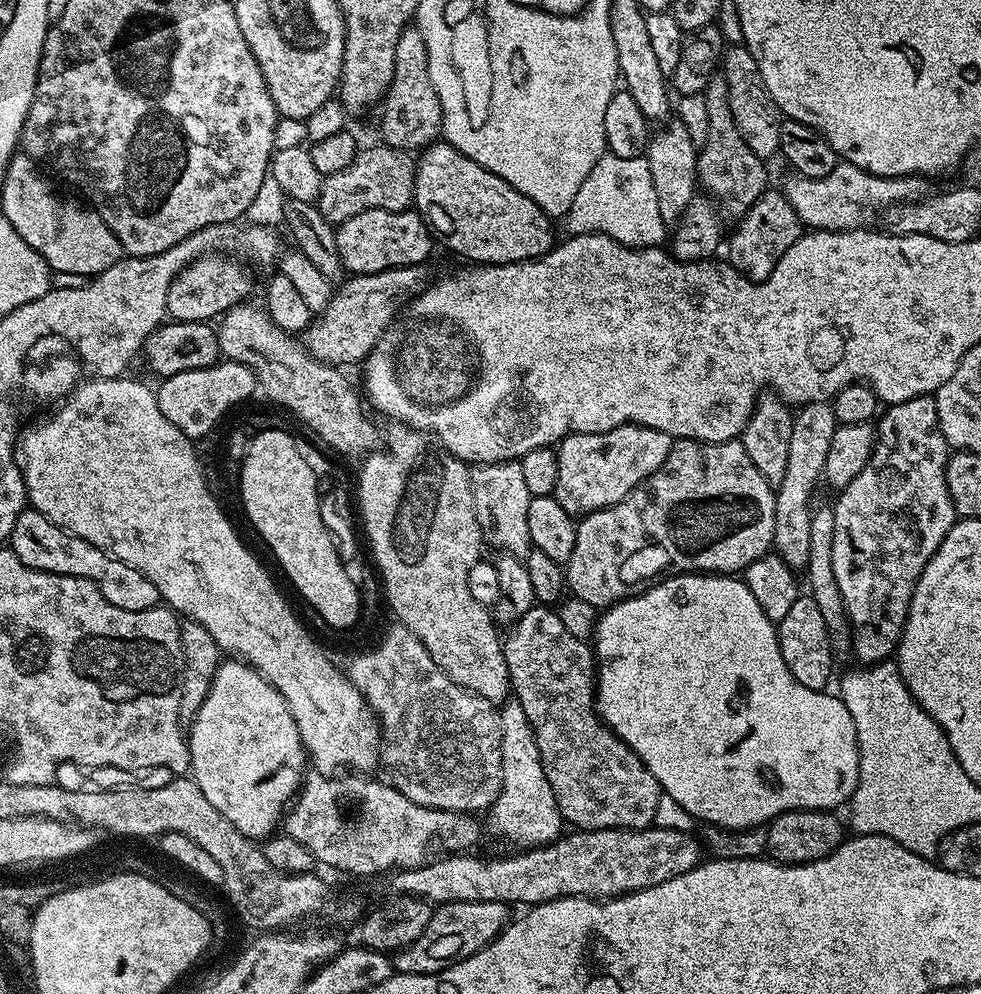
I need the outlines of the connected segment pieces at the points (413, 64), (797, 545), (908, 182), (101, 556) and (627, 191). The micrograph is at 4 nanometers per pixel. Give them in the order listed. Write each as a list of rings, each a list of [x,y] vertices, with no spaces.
[[[409,26],[402,30],[398,46],[394,50],[394,78],[388,87],[388,95],[382,101],[384,118],[380,122],[383,143],[389,148],[423,150],[441,139],[444,126],[444,111],[430,82],[430,66],[426,54],[426,42],[420,29]]]
[[[815,400],[803,405],[792,417],[790,430],[790,454],[786,461],[786,474],[784,481],[775,489],[776,505],[774,506],[774,538],[772,548],[775,555],[781,556],[793,570],[807,569],[810,558],[810,522],[814,511],[812,504],[812,491],[816,483],[821,483],[826,466],[826,453],[830,450],[830,442],[834,439],[834,430],[837,427],[836,415],[831,403],[827,400]]]
[[[837,162],[826,178],[806,178],[795,174],[782,185],[784,196],[794,206],[801,225],[818,232],[849,232],[868,223],[868,208],[905,205],[927,197],[929,181],[923,176],[871,176],[847,162]]]
[[[25,507],[24,512],[18,514],[18,522],[14,522],[10,537],[10,547],[26,566],[34,570],[77,576],[94,582],[98,590],[102,590],[102,598],[106,598],[106,602],[114,602],[114,606],[122,606],[122,610],[150,610],[161,603],[158,586],[154,586],[150,578],[138,574],[134,566],[126,566],[126,562],[50,522],[50,518],[34,507]]]
[[[606,152],[582,182],[564,222],[571,235],[600,233],[632,248],[663,245],[668,225],[662,218],[647,157],[618,157]]]

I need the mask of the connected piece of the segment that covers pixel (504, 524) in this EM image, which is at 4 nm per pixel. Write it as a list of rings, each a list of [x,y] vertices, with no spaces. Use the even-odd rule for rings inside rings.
[[[503,460],[497,464],[478,464],[471,469],[472,493],[474,494],[474,514],[478,518],[480,535],[488,540],[500,552],[513,552],[515,556],[524,558],[532,551],[530,525],[526,523],[526,513],[530,510],[532,495],[526,490],[526,478],[522,474],[519,460]]]

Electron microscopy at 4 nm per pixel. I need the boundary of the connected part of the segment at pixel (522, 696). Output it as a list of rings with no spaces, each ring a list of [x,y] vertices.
[[[548,606],[532,607],[507,632],[502,643],[508,682],[515,700],[522,710],[526,710],[526,718],[532,724],[538,754],[542,758],[546,778],[550,778],[550,790],[554,790],[560,815],[576,830],[653,827],[655,811],[662,795],[660,784],[654,774],[646,770],[638,754],[608,729],[596,711],[596,658],[589,641],[574,638],[574,634],[562,626],[559,611]]]

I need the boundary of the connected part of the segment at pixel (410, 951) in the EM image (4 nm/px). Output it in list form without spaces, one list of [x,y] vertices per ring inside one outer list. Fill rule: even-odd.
[[[450,902],[435,909],[422,934],[410,946],[401,948],[394,956],[394,968],[397,973],[418,974],[425,976],[431,972],[440,972],[449,964],[457,964],[472,956],[478,950],[488,947],[510,923],[509,905],[498,902]]]

